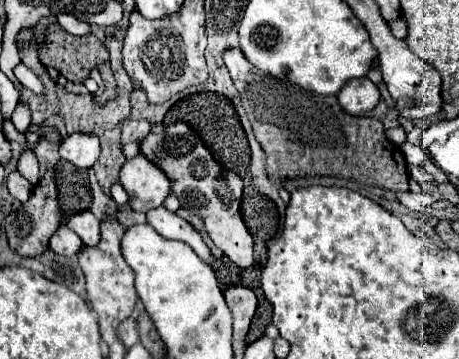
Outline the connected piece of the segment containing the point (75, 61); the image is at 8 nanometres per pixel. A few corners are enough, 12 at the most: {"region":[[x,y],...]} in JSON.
{"region":[[50,24],[38,46],[44,66],[84,82],[108,62],[94,36]]}

